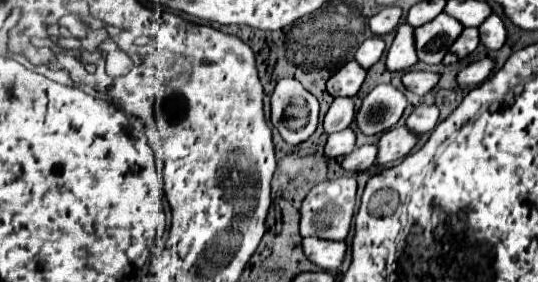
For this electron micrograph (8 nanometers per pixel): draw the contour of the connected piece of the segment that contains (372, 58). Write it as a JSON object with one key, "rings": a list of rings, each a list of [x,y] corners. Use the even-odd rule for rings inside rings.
{"rings":[[[370,37],[366,39],[358,51],[356,51],[356,61],[364,67],[364,69],[370,69],[384,53],[384,41],[380,37]]]}

